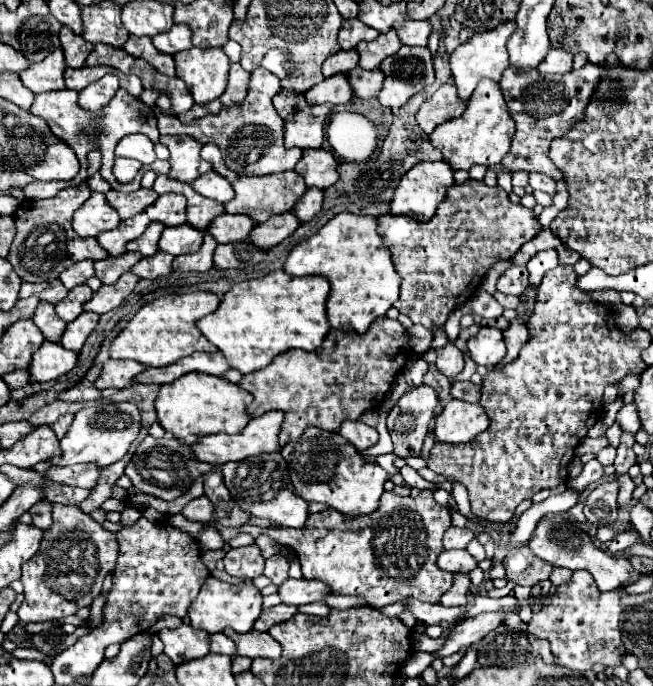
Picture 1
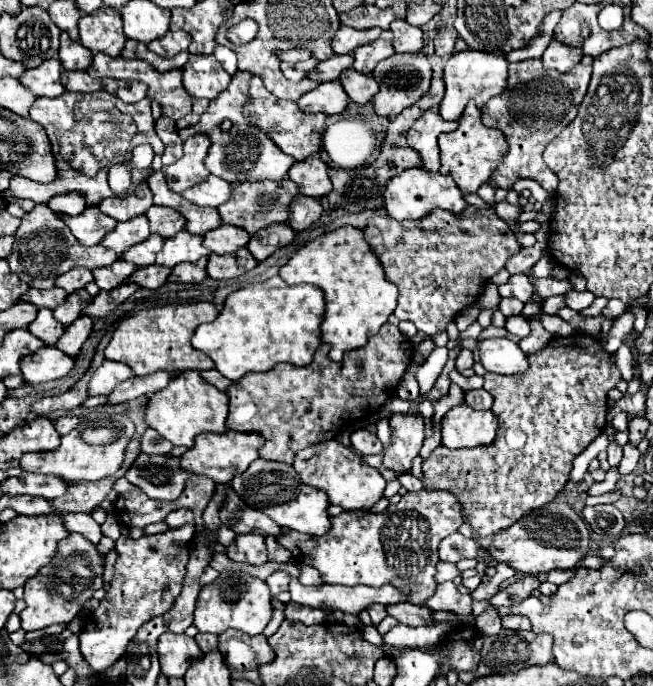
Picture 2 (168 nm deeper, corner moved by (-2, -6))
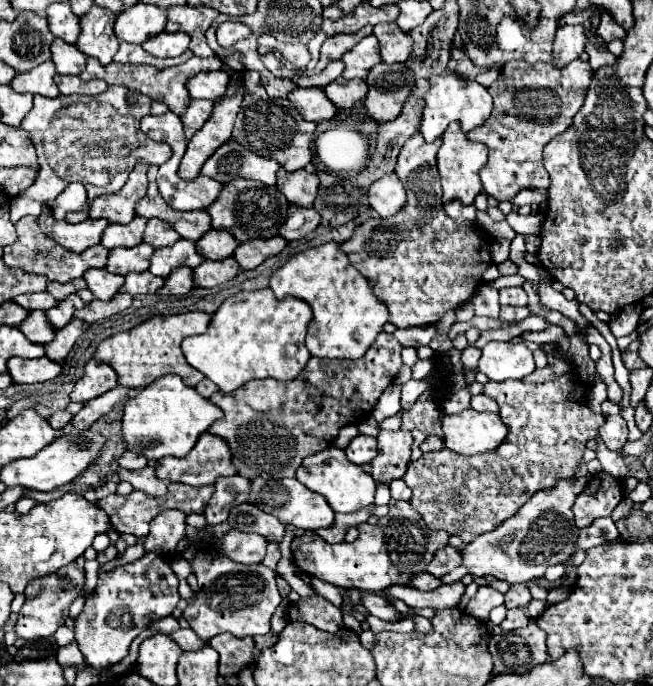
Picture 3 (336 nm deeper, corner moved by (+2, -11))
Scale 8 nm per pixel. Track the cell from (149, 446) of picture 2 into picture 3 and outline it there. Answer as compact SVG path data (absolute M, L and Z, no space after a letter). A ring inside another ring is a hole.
M125 451L123 457L119 459L119 465L125 469L143 469L147 465L147 457L143 455L135 455L131 451Z

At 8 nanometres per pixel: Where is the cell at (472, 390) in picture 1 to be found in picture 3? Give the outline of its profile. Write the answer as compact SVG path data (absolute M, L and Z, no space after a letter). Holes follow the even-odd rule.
M475 395L475 397L471 397L471 409L475 409L475 411L491 411L491 413L499 411L497 403L493 399L489 399L487 395Z

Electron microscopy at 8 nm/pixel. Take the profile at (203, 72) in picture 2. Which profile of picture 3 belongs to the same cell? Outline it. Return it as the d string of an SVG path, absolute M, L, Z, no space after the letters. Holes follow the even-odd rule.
M205 71L187 81L187 91L191 99L219 99L225 93L225 87L229 83L227 71Z

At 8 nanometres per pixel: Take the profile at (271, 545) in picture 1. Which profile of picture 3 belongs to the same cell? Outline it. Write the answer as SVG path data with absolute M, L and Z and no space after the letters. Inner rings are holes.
M269 543L269 545L267 545L267 555L265 555L265 559L263 559L263 565L265 565L265 567L271 567L271 569L275 571L279 559L281 559L279 545L277 545L277 543Z

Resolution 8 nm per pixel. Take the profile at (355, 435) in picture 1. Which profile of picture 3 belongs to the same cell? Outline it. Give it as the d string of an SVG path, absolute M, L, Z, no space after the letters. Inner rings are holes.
M357 435L345 449L349 461L363 465L369 463L375 455L377 455L377 441L375 437L367 437L367 435Z

